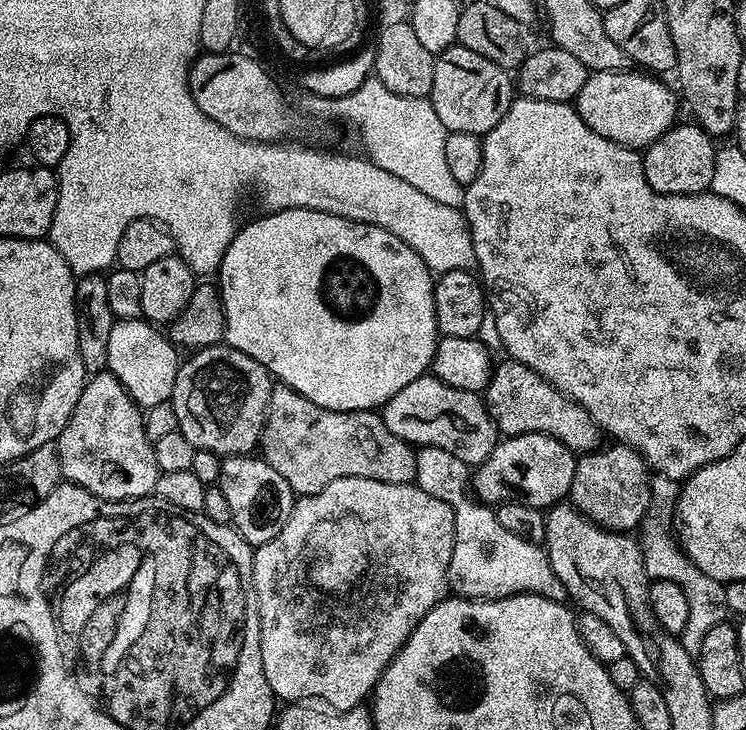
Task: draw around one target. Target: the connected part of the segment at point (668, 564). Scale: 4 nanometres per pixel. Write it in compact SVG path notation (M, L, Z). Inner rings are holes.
M655 475L649 484L651 500L640 527L640 532L643 533L642 538L640 537L643 562L651 581L668 580L682 588L682 592L686 596L687 620L680 637L686 652L693 659L697 659L700 648L702 648L702 640L706 637L707 632L727 619L729 611L726 606L724 584L718 579L710 578L708 574L703 574L671 534L674 526L676 500L679 496L679 483L665 476Z

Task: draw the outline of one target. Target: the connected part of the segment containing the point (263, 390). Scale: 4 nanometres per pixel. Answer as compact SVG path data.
M227 343L215 344L213 348L202 348L191 353L178 370L170 409L176 415L175 427L201 453L213 452L216 458L226 456L246 456L257 451L256 443L266 432L268 406L273 400L274 377L254 358L242 354L237 348L229 348Z

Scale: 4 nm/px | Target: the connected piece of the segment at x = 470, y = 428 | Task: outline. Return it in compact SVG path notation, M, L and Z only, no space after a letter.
M425 374L410 382L410 386L402 386L394 398L390 398L382 406L382 415L386 422L386 430L398 438L402 438L406 443L413 446L421 446L425 449L441 448L454 458L462 458L469 466L479 466L490 458L490 454L496 449L498 443L498 429L492 420L492 415L488 413L488 405L484 402L484 397L479 392L470 390L458 390L446 386L437 376Z

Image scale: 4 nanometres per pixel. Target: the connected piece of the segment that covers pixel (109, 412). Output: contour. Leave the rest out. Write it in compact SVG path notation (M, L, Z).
M107 370L89 375L84 381L84 389L74 406L68 425L54 447L60 459L60 475L69 484L82 486L95 496L104 500L137 500L155 493L156 483L160 477L160 467L154 458L153 441L148 440L148 432L144 429L144 416L139 404L135 404L130 394Z

